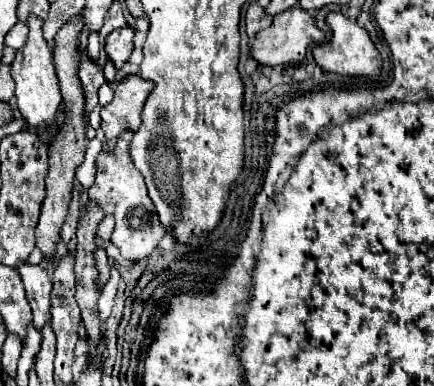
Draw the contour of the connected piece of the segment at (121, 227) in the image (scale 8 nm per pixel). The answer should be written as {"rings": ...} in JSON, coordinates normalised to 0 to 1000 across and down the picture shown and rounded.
{"rings":[[[233,394],[224,404],[224,466],[219,466],[219,482],[205,487],[205,518],[214,518],[219,528],[233,528],[242,554],[265,560],[265,591],[256,601],[256,627],[274,642],[279,663],[293,674],[306,674],[306,679],[334,674],[362,642],[366,622],[380,606],[380,591],[366,575],[362,544],[357,544],[348,513],[339,508],[339,482],[329,472],[325,446],[311,430],[279,430],[279,404],[270,404],[270,394]]]}

